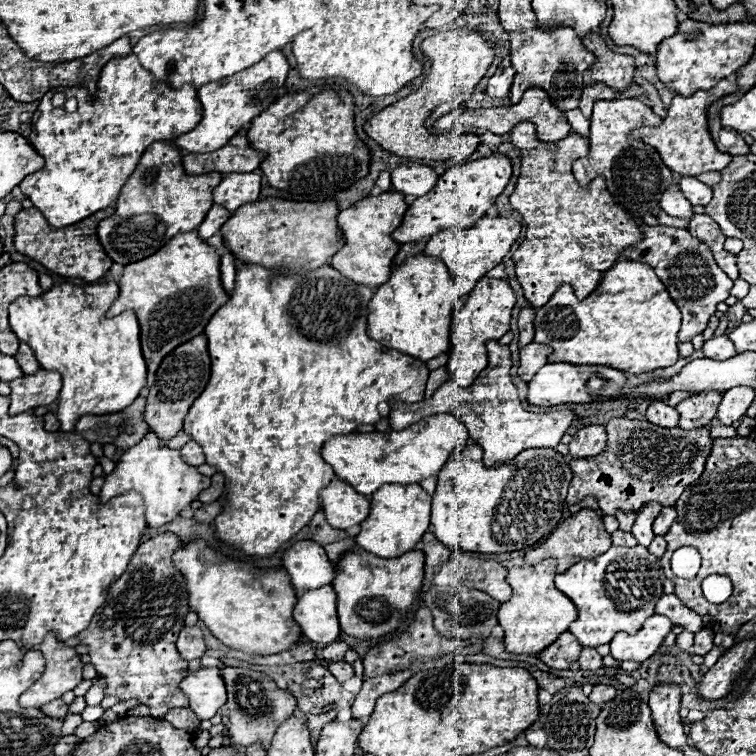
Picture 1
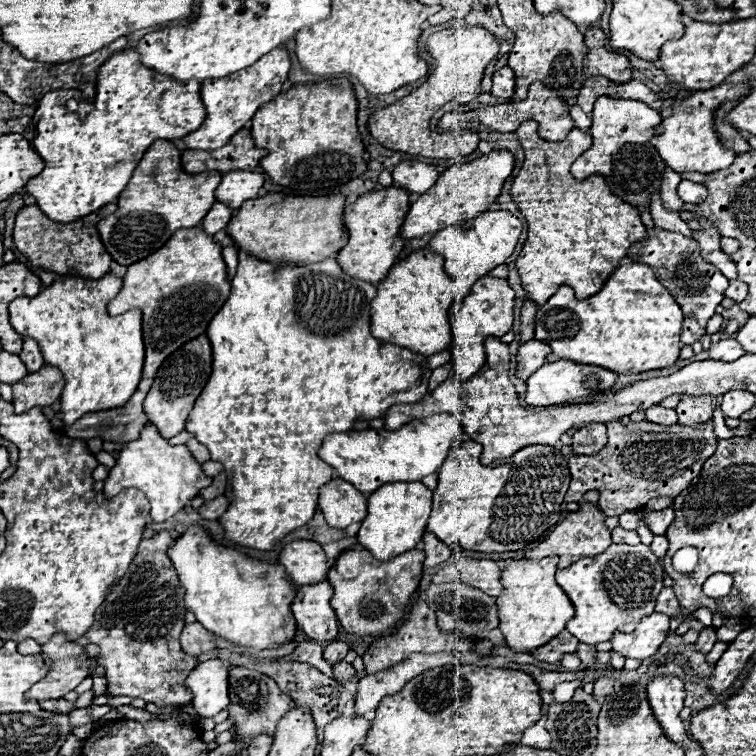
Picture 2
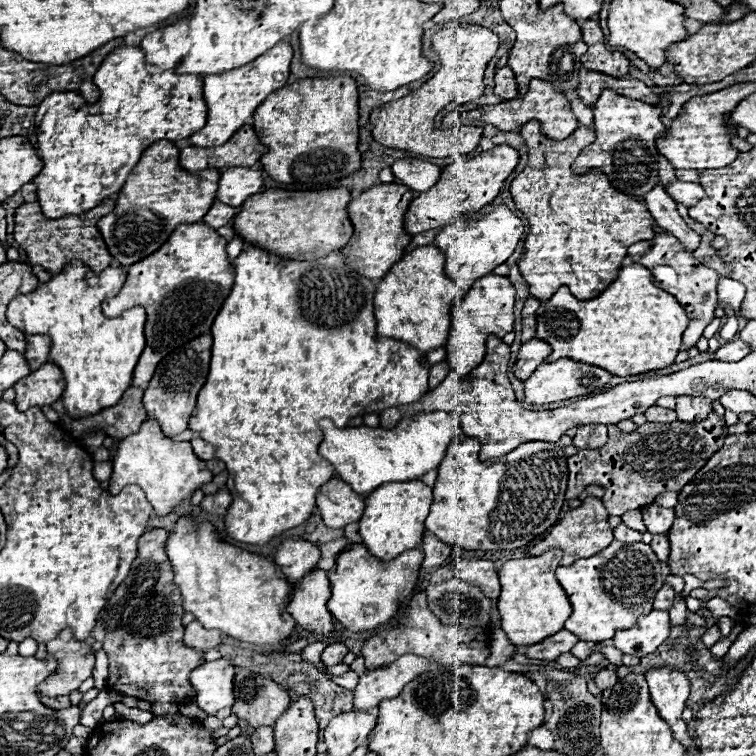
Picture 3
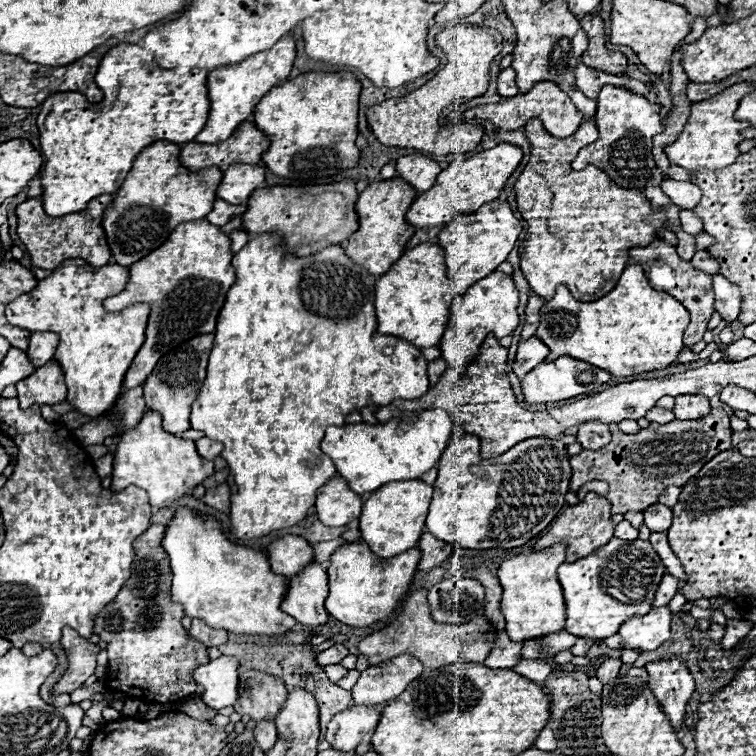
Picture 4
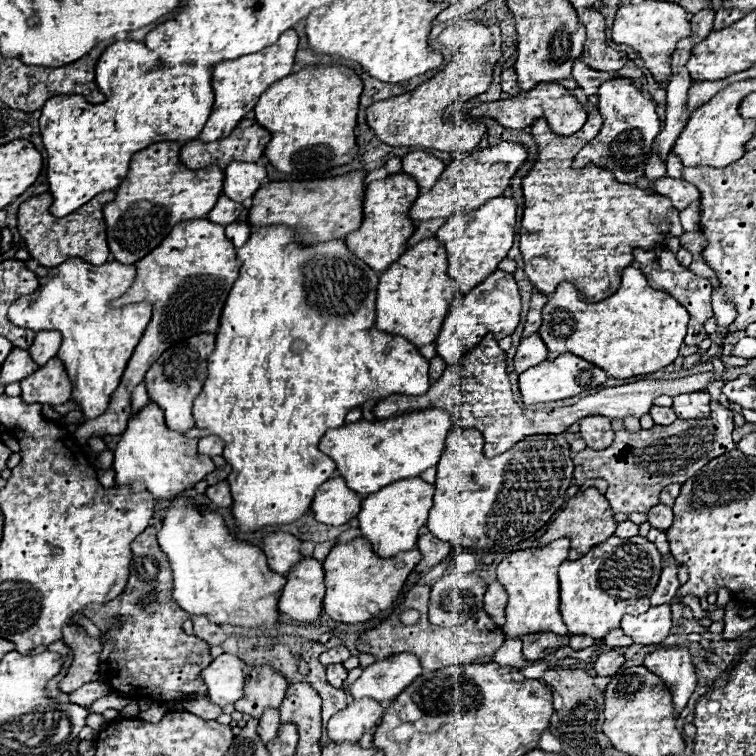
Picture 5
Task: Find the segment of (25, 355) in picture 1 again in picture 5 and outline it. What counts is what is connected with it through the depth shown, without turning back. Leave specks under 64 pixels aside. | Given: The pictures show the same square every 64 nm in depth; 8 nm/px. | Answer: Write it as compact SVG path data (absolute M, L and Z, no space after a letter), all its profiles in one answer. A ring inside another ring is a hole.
M38 332L34 338L34 344L28 348L28 352L38 366L44 366L50 358L54 358L58 354L60 342L62 342L62 334L58 334L58 332Z

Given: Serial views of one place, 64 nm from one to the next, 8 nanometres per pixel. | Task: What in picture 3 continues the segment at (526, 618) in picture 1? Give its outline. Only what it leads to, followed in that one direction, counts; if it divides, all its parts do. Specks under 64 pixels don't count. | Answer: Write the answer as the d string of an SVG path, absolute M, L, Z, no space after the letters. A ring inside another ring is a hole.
M548 550L542 556L508 560L500 566L498 574L502 582L502 594L498 598L498 612L502 616L502 630L508 634L512 644L530 646L564 628L564 622L572 614L572 606L554 576L560 560L560 550Z

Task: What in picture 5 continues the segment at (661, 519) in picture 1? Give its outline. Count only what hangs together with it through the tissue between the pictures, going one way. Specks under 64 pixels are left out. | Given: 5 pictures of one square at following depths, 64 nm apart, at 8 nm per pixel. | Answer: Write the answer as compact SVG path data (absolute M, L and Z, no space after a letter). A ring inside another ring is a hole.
M658 504L654 506L654 510L648 512L648 522L652 528L658 530L668 530L672 524L672 508L666 504Z

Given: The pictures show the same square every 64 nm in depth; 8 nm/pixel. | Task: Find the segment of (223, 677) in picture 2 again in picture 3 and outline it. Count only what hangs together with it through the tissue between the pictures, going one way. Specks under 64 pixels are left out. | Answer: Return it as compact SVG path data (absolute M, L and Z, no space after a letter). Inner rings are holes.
M220 658L204 662L190 674L190 682L196 688L196 702L206 714L216 714L218 710L232 706L234 672L236 666Z

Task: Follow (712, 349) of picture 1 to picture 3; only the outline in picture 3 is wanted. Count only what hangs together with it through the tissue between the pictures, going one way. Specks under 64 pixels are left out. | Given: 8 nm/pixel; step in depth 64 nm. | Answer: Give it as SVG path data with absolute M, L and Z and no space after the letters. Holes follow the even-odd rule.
M732 340L732 342L726 342L724 346L720 346L714 352L714 358L722 358L724 362L738 362L738 358L744 358L750 352L752 352L752 348L746 342Z

